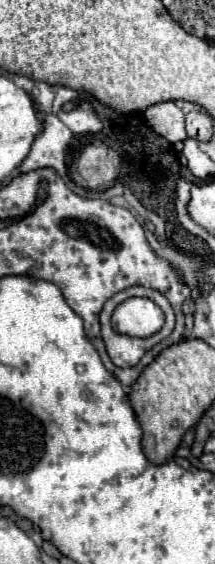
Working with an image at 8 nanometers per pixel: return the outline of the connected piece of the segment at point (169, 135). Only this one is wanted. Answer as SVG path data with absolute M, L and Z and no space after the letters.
M159 102L145 110L145 120L153 132L167 138L171 144L187 138L185 114L173 102Z

